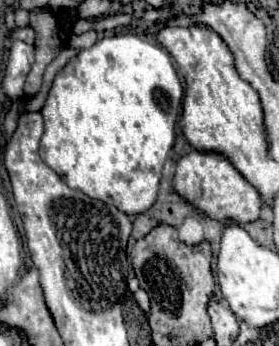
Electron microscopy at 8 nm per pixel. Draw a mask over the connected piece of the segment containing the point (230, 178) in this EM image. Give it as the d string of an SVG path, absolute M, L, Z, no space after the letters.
M190 151L176 163L176 173L172 179L172 189L188 203L192 203L198 211L206 213L216 221L236 221L248 223L256 221L262 211L262 199L258 191L232 167L232 163L216 153Z

